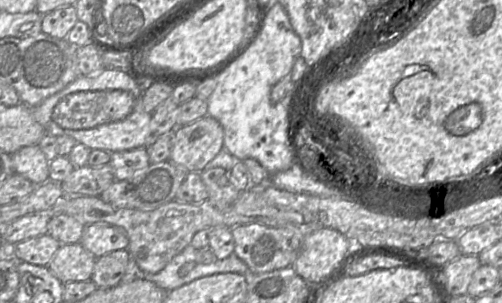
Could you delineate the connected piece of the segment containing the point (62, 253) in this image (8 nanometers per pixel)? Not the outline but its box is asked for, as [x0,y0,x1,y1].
[48,242,96,283]

